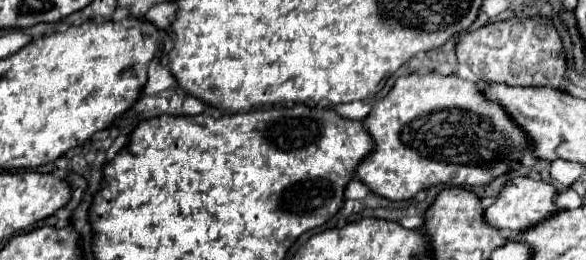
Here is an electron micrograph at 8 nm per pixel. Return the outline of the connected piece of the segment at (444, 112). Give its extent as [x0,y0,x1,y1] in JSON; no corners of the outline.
[354,74,530,200]

